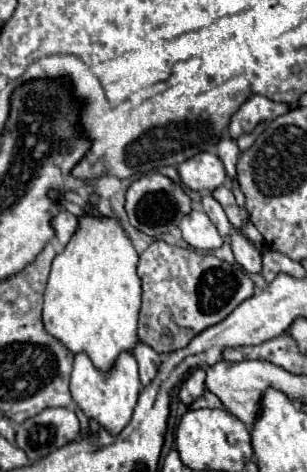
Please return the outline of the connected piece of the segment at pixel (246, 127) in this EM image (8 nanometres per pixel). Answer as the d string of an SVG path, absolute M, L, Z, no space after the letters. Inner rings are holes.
M253 95L249 101L241 105L241 109L233 115L229 125L229 137L239 139L241 135L253 133L253 129L263 121L273 121L279 115L287 113L283 103L275 103L263 95Z

